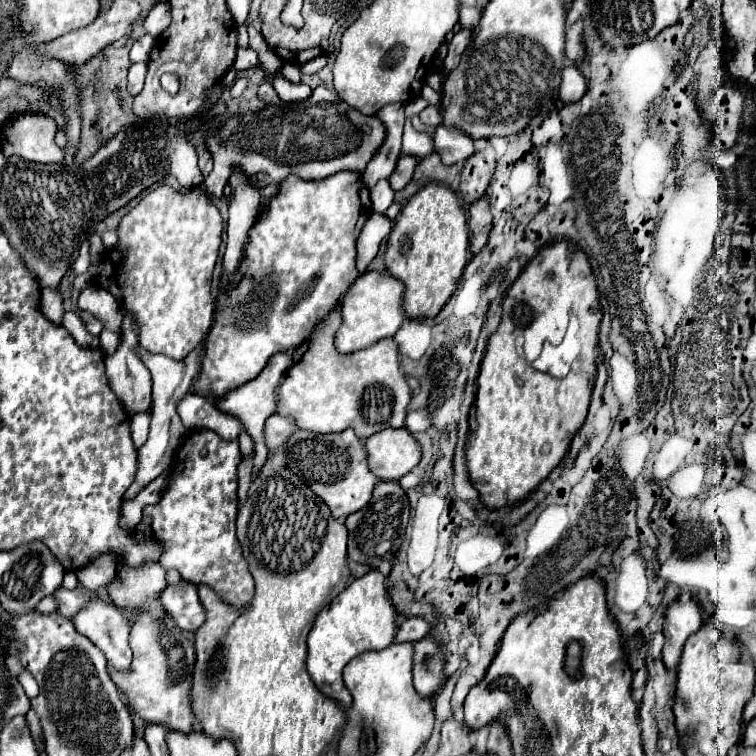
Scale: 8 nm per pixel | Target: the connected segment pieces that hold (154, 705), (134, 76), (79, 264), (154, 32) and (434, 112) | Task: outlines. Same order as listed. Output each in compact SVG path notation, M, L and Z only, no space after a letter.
M158 561L142 565L118 567L116 579L106 587L112 603L128 613L130 621L130 647L134 651L132 665L126 671L114 671L108 665L108 673L118 689L126 695L128 707L146 723L158 723L174 731L188 733L194 729L194 715L190 709L192 669L196 661L194 645L172 621L160 603L160 593L166 589L166 571Z
M147 62L133 63L130 66L128 71L128 93L132 97L136 97L142 91L147 70Z
M84 239L82 247L80 247L80 257L78 257L78 259L76 259L76 263L72 265L72 273L74 273L74 275L84 275L84 273L88 273L90 265L92 265L92 257L90 257L90 243L88 239Z
M162 1L154 5L154 9L148 13L144 21L144 31L152 37L158 37L168 25L170 25L170 9L168 9L168 3Z
M428 105L422 113L420 113L420 121L424 125L432 125L432 127L438 127L442 123L442 113L440 113L440 107L438 105Z

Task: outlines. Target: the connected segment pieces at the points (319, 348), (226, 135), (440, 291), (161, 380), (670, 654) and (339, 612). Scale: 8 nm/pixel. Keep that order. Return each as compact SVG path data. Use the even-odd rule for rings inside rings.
M336 309L330 311L322 319L322 323L316 325L314 333L308 339L308 349L304 351L300 361L296 361L286 371L286 377L282 379L278 387L276 413L292 417L300 429L306 429L312 433L338 433L352 427L360 439L366 439L372 433L382 431L386 427L392 427L392 429L404 427L406 407L410 403L410 387L406 383L406 375L400 369L400 355L398 355L398 347L394 339L382 339L368 349L342 355L334 347L334 333L338 325L340 325L340 311Z
M324 85L316 87L306 101L234 117L218 131L208 139L208 147L214 149L212 181L222 181L222 189L234 165L240 165L258 189L268 183L278 185L290 173L302 179L324 179L338 171L364 171L386 137L386 127L378 117L362 115Z
M438 183L420 189L400 211L386 249L386 271L404 283L406 317L436 317L454 293L468 263L468 223L458 195Z
M136 347L140 359L144 361L144 365L148 367L150 375L152 375L152 425L150 425L150 435L148 441L138 449L138 471L136 471L136 479L134 483L128 487L128 491L124 493L124 499L134 499L150 481L154 481L156 477L160 477L172 464L176 451L185 441L186 429L180 421L180 415L176 411L176 401L182 399L182 395L186 395L200 371L200 357L202 357L202 349L192 351L186 359L182 361L174 361L166 355L156 355L146 351L144 347Z
M684 595L668 605L664 621L666 643L662 649L662 661L668 669L678 667L678 659L688 635L698 631L700 625L702 625L702 609L696 599Z
M372 569L364 577L352 581L316 617L308 633L308 659L306 659L308 675L324 695L336 699L344 707L350 707L352 703L350 693L346 691L346 685L342 681L344 665L364 651L386 649L396 633L396 621L394 621L396 611L388 599L384 579L386 577L380 571Z

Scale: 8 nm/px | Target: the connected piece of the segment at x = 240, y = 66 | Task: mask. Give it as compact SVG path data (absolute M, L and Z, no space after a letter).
M238 48L233 67L236 71L242 71L258 65L258 54L251 48Z

